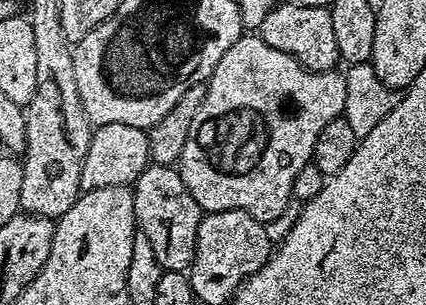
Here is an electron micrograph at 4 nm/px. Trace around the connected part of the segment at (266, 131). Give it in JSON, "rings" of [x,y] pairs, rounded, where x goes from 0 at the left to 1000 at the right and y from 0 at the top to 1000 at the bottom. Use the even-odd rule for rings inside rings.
{"rings":[[[570,115],[552,141],[542,141],[542,154],[533,154],[533,180],[523,180],[523,193],[514,193],[514,220],[505,220],[505,233],[493,246],[481,279],[477,338],[467,351],[465,370],[458,374],[458,390],[448,400],[448,443],[439,443],[439,469],[430,469],[420,564],[430,600],[439,600],[439,626],[448,626],[458,666],[467,666],[467,679],[481,698],[568,685],[580,705],[589,705],[599,721],[615,731],[655,721],[667,705],[678,659],[690,656],[692,574],[702,574],[702,561],[711,561],[711,548],[732,531],[739,456],[749,456],[749,443],[756,436],[758,416],[768,416],[768,403],[777,403],[789,384],[808,374],[812,338],[815,272],[798,236],[742,239],[728,226],[716,226],[683,180],[636,154],[608,115]]]}

